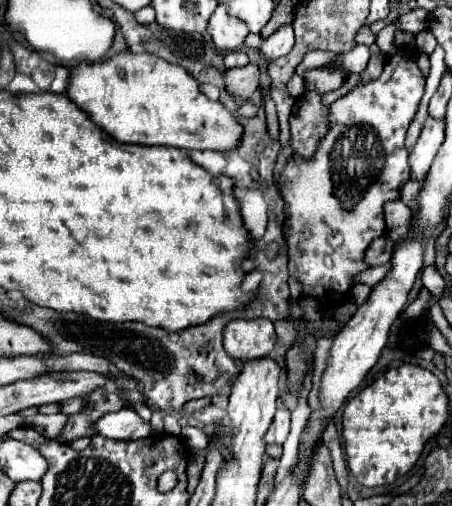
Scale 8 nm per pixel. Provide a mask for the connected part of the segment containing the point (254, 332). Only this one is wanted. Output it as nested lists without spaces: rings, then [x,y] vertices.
[[[266,318],[232,320],[224,328],[224,348],[236,362],[270,356],[276,340],[274,324]]]

